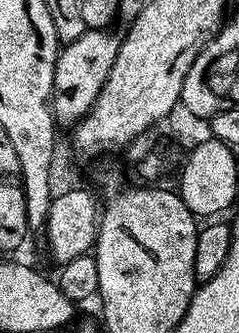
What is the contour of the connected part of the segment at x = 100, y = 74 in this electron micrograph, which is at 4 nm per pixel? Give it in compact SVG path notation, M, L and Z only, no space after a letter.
M86 29L78 39L64 44L58 50L51 106L54 116L62 124L64 124L63 122L72 124L74 121L80 120L81 116L86 115L95 105L95 101L111 73L111 65L115 65L119 46L118 36L109 34L113 33L105 29Z

